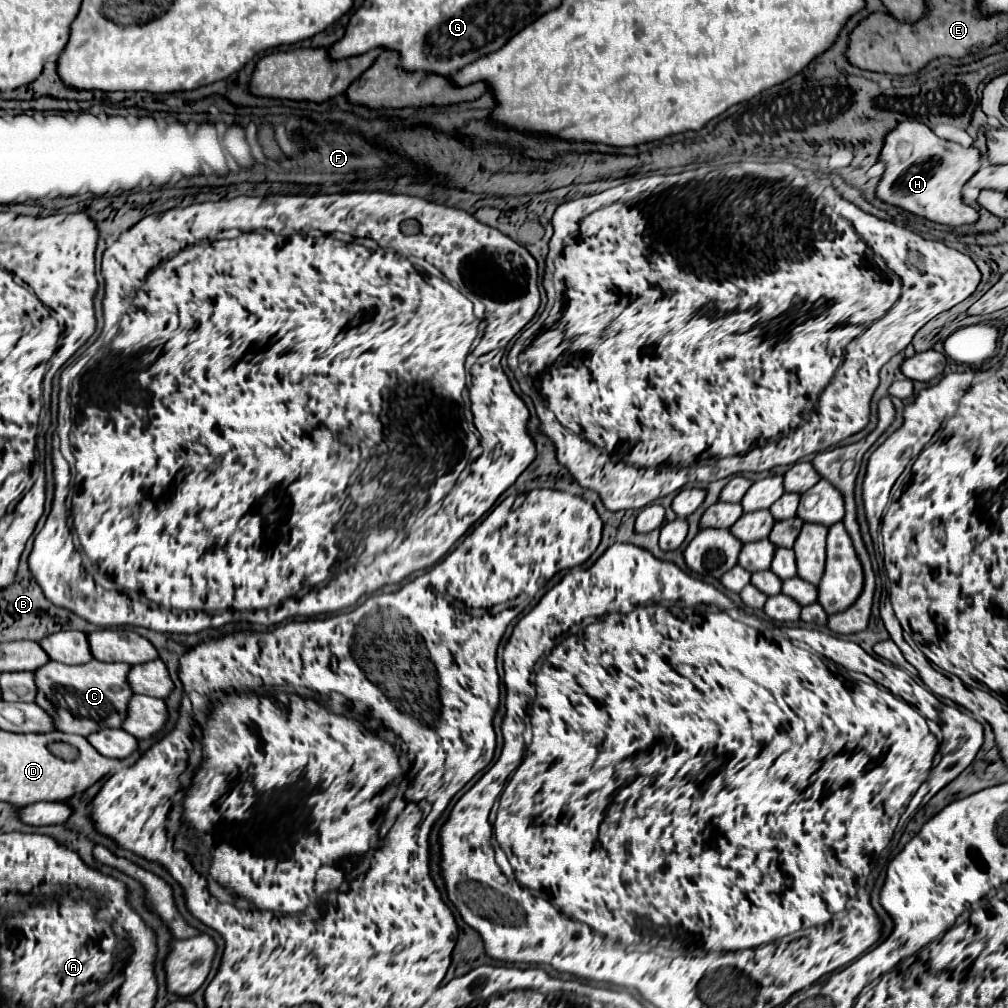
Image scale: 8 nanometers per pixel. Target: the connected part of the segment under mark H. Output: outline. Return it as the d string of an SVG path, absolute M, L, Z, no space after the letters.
M901 122L887 134L879 156L879 160L885 162L885 174L877 186L877 198L937 224L973 224L977 222L979 214L971 206L963 204L961 188L979 170L979 158L981 154L973 146L963 148L961 144L943 140L921 122Z

